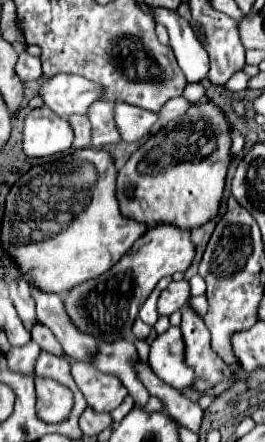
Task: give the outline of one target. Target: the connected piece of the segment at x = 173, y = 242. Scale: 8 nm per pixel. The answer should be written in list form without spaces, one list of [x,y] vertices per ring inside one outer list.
[[[159,225],[147,229],[147,233],[131,247],[131,251],[113,265],[107,273],[73,287],[65,297],[65,309],[77,329],[93,335],[97,341],[117,341],[131,335],[133,321],[141,309],[141,303],[149,297],[161,277],[173,273],[185,273],[195,259],[195,243],[191,241],[191,229],[175,225]]]

